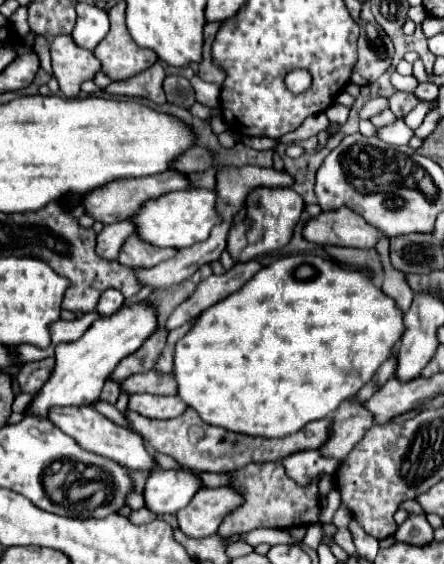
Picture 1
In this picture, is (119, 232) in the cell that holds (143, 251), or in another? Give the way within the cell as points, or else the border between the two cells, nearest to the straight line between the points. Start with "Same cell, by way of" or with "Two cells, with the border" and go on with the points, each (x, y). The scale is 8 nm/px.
Two cells, with the border (118, 261), (119, 254), (121, 248), (123, 247), (123, 244), (132, 235), (136, 235)

